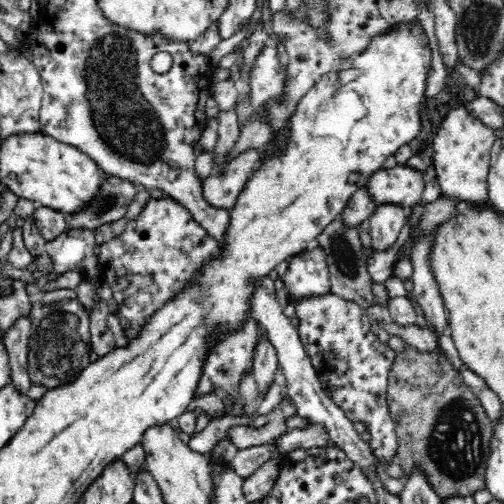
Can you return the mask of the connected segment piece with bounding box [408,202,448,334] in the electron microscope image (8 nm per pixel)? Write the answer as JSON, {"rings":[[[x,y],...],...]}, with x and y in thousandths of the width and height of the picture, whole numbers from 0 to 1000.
{"rings":[[[841,401],[821,403],[813,407],[813,425],[810,427],[810,448],[813,448],[812,478],[815,480],[813,512],[815,526],[819,528],[819,542],[813,552],[819,560],[821,591],[825,599],[837,611],[837,623],[841,633],[845,633],[845,643],[849,651],[863,651],[863,659],[877,663],[877,659],[887,659],[889,637],[883,625],[885,601],[881,601],[881,585],[873,577],[873,565],[869,565],[869,554],[865,554],[865,542],[857,534],[857,504],[861,502],[861,484],[865,484],[865,460],[873,456],[877,442],[869,442],[861,456],[841,462],[833,454],[833,444],[837,444],[837,433],[841,433],[841,417],[845,417],[847,405]]]}

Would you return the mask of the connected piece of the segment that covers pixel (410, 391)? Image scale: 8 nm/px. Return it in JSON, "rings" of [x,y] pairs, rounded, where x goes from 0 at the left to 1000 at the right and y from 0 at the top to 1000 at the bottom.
{"rings":[[[871,683],[847,696],[810,685],[802,694],[786,698],[770,750],[768,788],[794,879],[790,913],[804,944],[817,937],[821,925],[835,929],[875,992],[897,984],[938,984],[946,974],[966,970],[964,933],[974,893],[970,877],[982,839],[968,827],[948,780],[940,780],[921,758],[913,736],[901,730]]]}

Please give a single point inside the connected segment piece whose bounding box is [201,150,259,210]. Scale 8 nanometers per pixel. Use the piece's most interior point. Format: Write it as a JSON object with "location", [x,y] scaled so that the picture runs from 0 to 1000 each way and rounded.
{"location":[438,377]}

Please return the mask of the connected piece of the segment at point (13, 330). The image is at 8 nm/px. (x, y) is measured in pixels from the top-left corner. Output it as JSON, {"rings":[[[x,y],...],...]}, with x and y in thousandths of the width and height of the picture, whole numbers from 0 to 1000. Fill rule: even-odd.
{"rings":[[[40,625],[4,659],[4,681],[14,694],[24,732],[22,758],[40,772],[40,780],[52,780],[63,762],[56,738],[56,683],[62,647],[63,629]]]}

